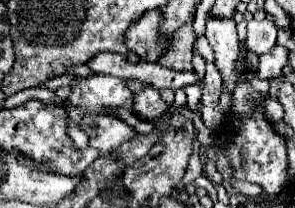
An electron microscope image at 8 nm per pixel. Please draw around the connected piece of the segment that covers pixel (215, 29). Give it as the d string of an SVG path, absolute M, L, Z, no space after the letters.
M207 18L207 40L215 52L215 66L223 76L223 88L233 92L237 82L235 60L239 58L239 38L233 18Z

